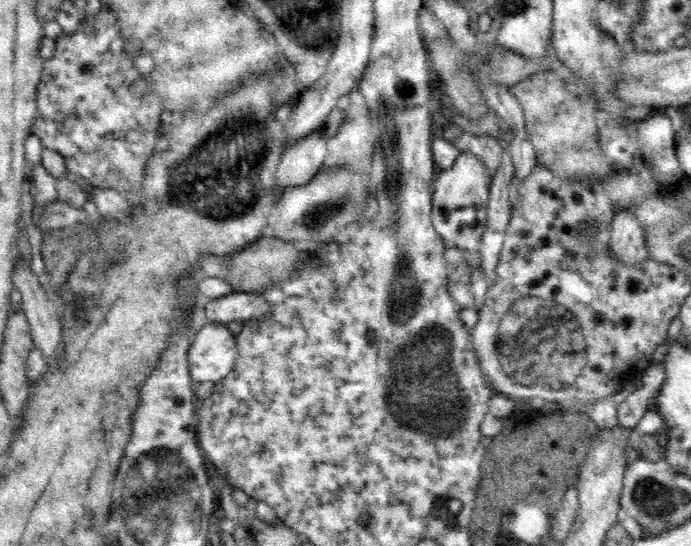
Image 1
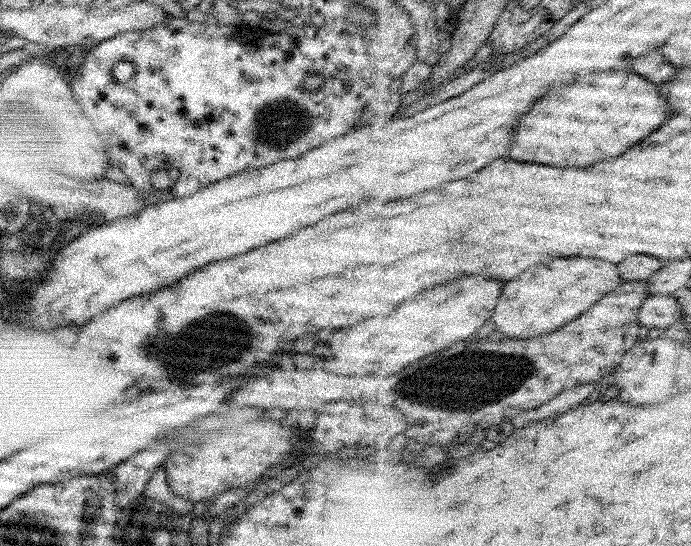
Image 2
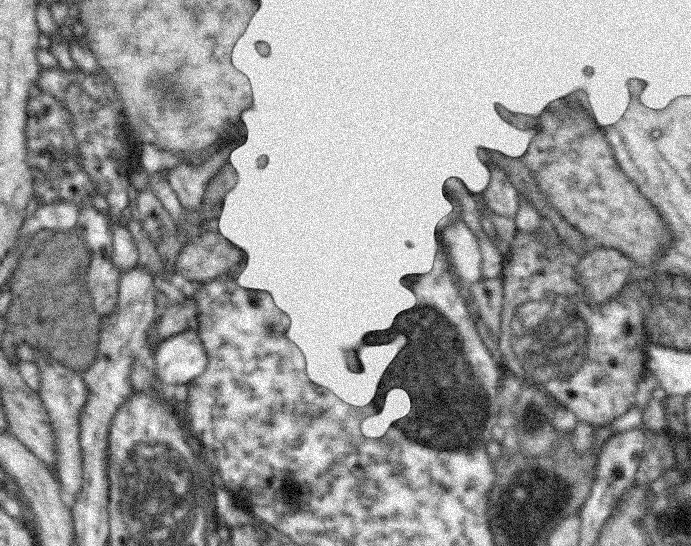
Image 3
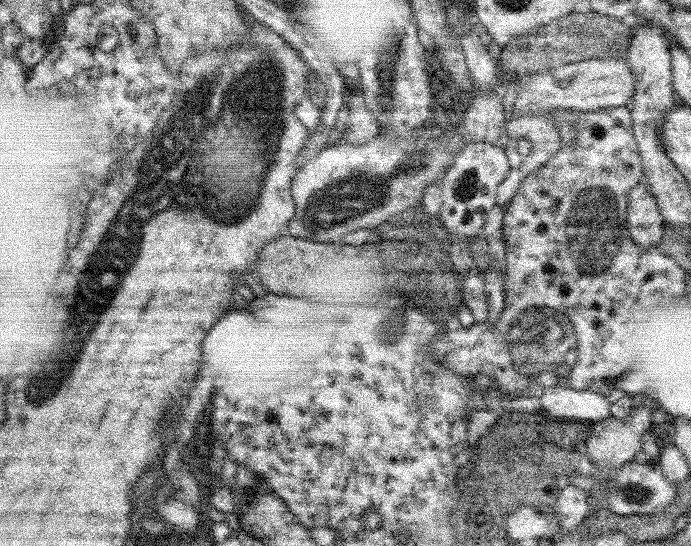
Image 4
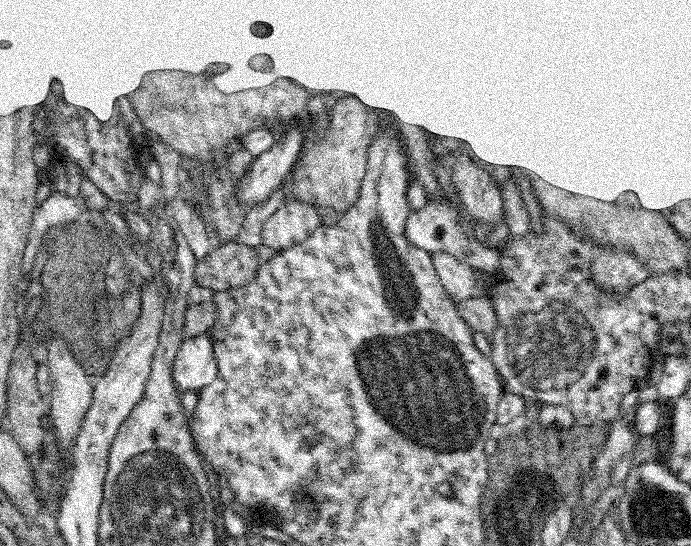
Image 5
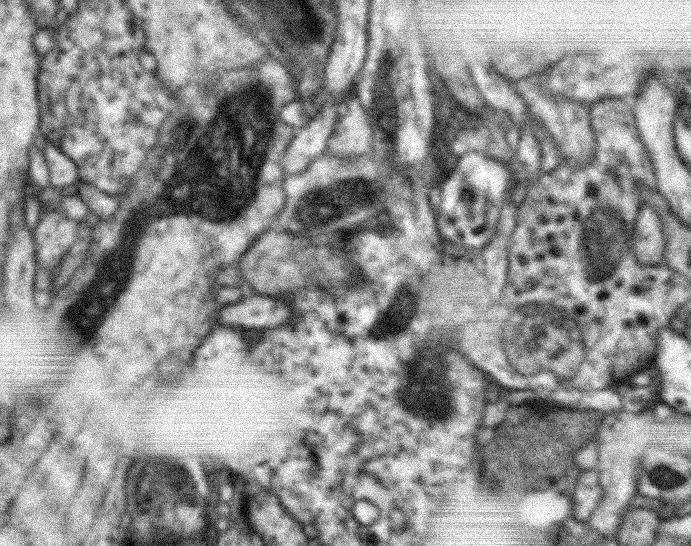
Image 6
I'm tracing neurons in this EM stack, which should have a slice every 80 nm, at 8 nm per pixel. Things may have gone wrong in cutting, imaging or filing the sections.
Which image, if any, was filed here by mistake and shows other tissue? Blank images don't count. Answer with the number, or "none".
2

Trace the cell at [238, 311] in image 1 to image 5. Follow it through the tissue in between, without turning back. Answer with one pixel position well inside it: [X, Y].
[198, 319]

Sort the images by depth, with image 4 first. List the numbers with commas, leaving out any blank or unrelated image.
4, 6, 1, 5, 3

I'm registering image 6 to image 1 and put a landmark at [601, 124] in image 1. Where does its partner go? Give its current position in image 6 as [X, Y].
[604, 120]

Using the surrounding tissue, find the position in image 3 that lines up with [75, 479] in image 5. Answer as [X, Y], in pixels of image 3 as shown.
[87, 470]

